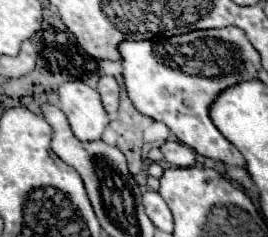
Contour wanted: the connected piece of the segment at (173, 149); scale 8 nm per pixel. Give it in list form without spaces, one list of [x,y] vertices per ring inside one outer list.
[[[166,142],[162,146],[162,152],[164,152],[164,160],[172,166],[188,168],[188,166],[194,166],[194,162],[196,162],[192,148],[188,148],[182,142]]]

